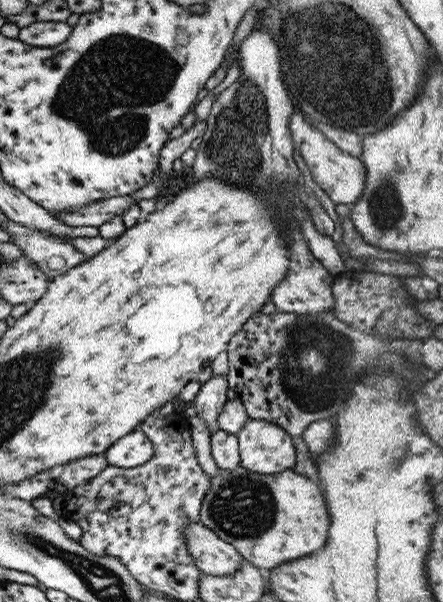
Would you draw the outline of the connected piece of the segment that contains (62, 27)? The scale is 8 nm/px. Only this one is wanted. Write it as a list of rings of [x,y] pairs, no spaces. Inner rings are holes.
[[[36,22],[18,31],[18,39],[30,47],[49,48],[61,44],[71,33],[71,27],[65,22]]]

